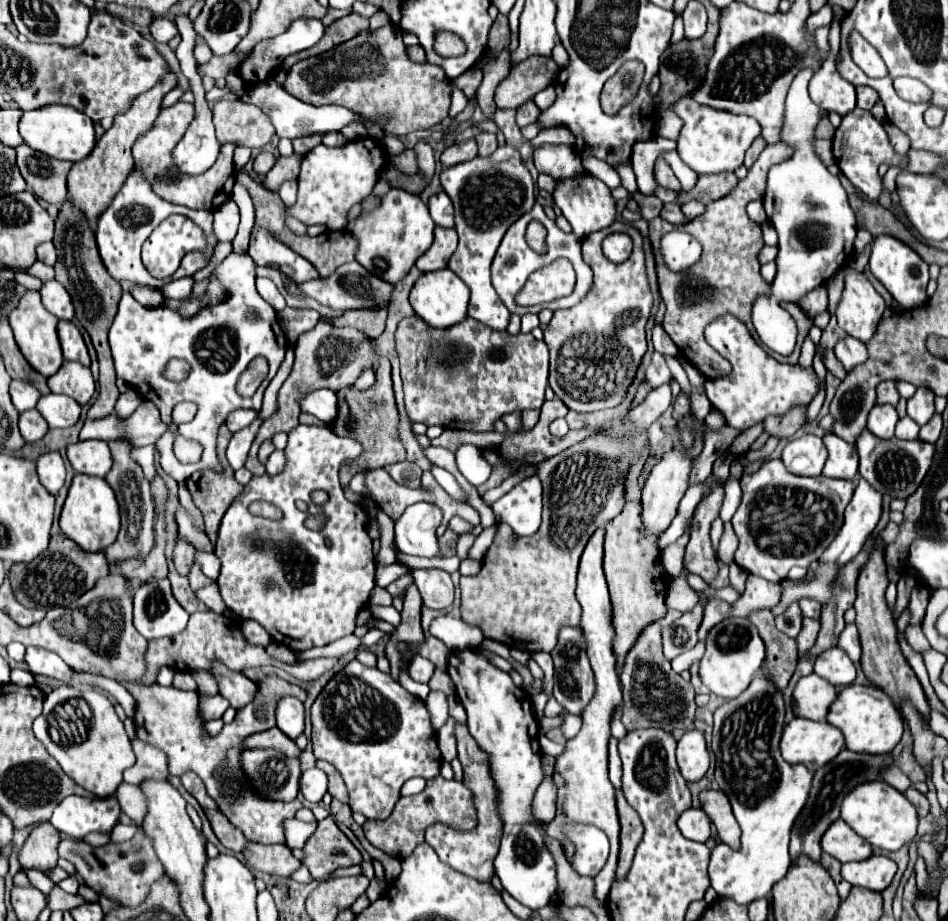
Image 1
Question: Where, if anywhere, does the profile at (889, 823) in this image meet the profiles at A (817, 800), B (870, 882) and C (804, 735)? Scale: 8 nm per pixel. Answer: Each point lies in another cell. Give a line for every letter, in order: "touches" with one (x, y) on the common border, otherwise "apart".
A: touches (853, 790)
B: touches (882, 853)
C: apart

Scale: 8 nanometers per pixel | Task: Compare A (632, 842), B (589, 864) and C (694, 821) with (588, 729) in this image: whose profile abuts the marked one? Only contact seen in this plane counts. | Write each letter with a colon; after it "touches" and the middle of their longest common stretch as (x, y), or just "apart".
A: touches (619, 834)
B: touches (575, 847)
C: apart

